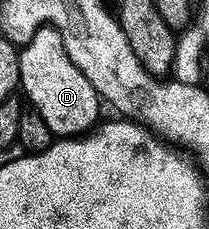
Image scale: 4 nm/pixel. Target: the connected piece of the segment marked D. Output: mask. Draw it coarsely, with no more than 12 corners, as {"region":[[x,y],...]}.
{"region":[[53,27],[19,48],[20,87],[56,137],[101,122]]}

